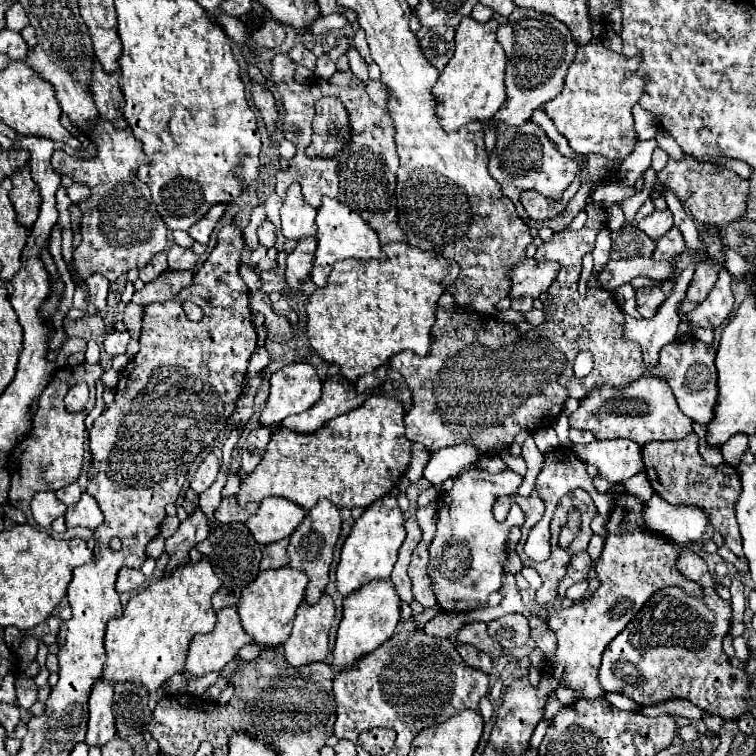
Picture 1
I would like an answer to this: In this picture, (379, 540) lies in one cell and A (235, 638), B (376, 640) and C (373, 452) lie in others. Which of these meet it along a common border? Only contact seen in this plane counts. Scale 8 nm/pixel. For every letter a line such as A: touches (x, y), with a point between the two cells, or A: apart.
A: apart
B: touches (366, 584)
C: touches (376, 500)

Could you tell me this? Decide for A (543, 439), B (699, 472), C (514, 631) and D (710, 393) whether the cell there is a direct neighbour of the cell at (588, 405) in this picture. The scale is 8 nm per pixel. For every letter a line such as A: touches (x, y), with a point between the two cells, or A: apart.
A: apart
B: touches (667, 440)
C: apart
D: touches (674, 396)

